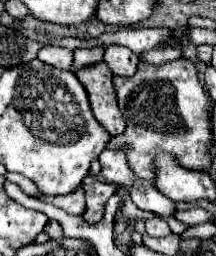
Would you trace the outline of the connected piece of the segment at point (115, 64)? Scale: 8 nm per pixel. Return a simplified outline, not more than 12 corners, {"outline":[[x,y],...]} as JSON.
{"outline":[[108,46],[104,62],[114,76],[132,76],[138,56],[124,46]]}

